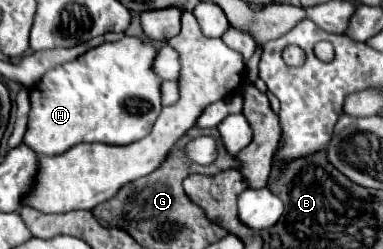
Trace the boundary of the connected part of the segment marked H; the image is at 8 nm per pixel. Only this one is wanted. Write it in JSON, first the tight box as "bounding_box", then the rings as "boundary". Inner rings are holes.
{"bounding_box":[23,36,161,156],"boundary":[[[125,36],[117,44],[91,48],[73,62],[49,70],[29,92],[31,112],[23,144],[39,156],[63,154],[81,142],[131,144],[151,132],[161,112],[161,78],[153,72],[157,48],[149,40]]]}

